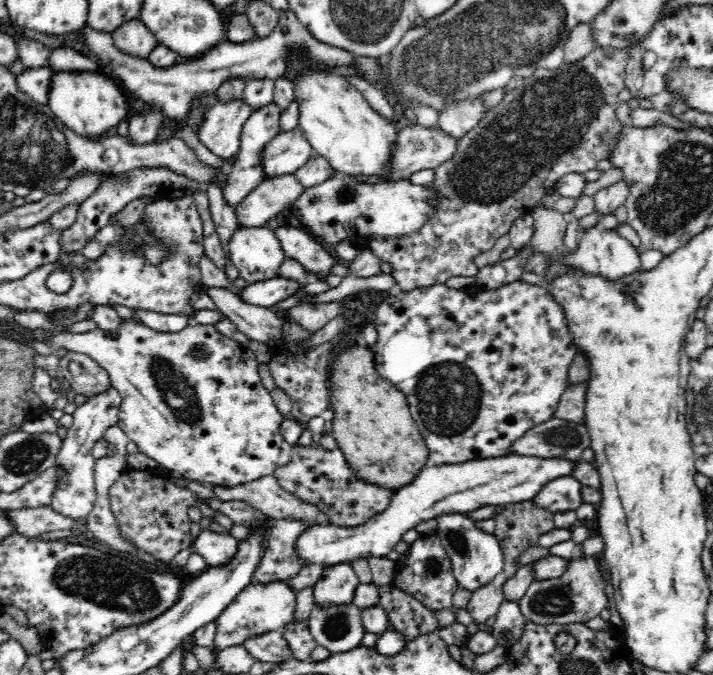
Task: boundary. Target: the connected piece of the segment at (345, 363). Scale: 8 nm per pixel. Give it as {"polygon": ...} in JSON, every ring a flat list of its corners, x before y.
{"polygon":[[362,341,359,344,345,345,345,347,332,362,329,380,329,407,335,415,332,421,332,436,338,448,344,453,348,465,354,469,359,478,367,484,396,492,405,485,411,484,424,468,424,463,429,457,427,444,411,416,406,395,378,375,375,355,371,348]]}

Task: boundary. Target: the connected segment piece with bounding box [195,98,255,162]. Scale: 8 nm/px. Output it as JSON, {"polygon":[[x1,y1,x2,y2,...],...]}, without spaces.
{"polygon":[[243,98,216,103,204,112,200,130,195,134,212,153,231,162,240,151,242,126,252,112,255,110]]}

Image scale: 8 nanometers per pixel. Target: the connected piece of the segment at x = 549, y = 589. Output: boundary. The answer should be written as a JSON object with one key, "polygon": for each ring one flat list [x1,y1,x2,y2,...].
{"polygon":[[576,552,565,571,559,576,546,580,532,581,526,594,518,600,520,611,528,622,534,622,541,626,548,624,566,625,573,623,587,623,598,616,604,608,608,607,608,595,606,595,606,581,602,571,598,569,598,561,594,556,580,557]]}

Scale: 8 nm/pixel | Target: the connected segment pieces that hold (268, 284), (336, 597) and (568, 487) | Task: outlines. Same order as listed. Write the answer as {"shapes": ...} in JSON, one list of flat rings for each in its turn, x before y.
{"shapes":[[[278,276,265,281,250,283,240,290,238,296,246,303,269,308,282,302,282,300,286,300,286,298,290,298,301,288,300,282]],[[350,563,326,565,320,580,313,586,315,602,318,606,350,604,360,583]],[[564,476,548,482,531,501,553,513,576,510,583,503,582,486,573,476]]]}

